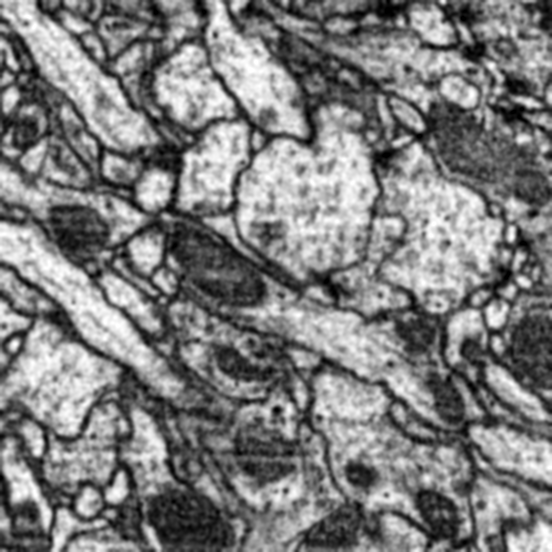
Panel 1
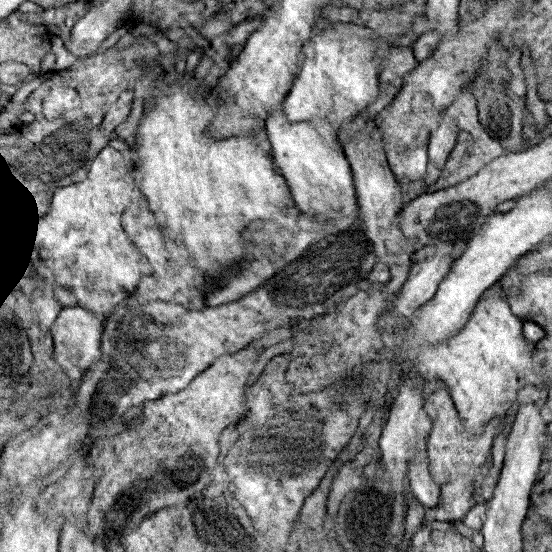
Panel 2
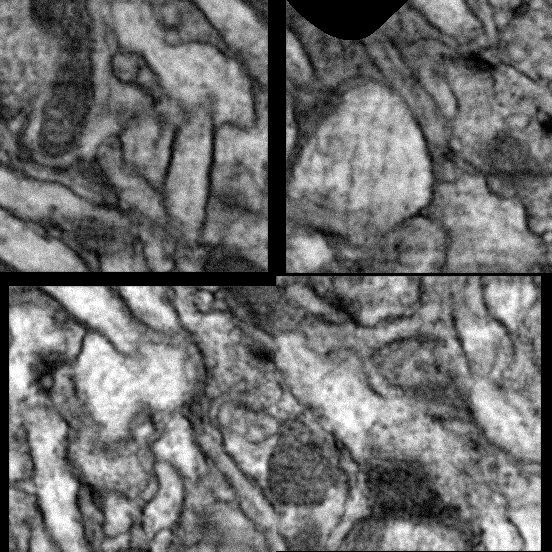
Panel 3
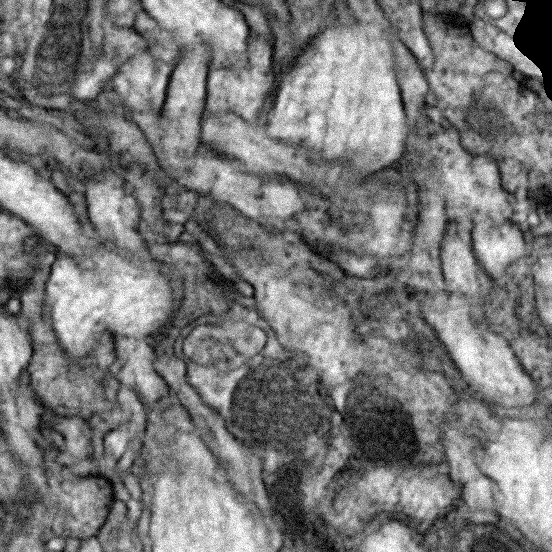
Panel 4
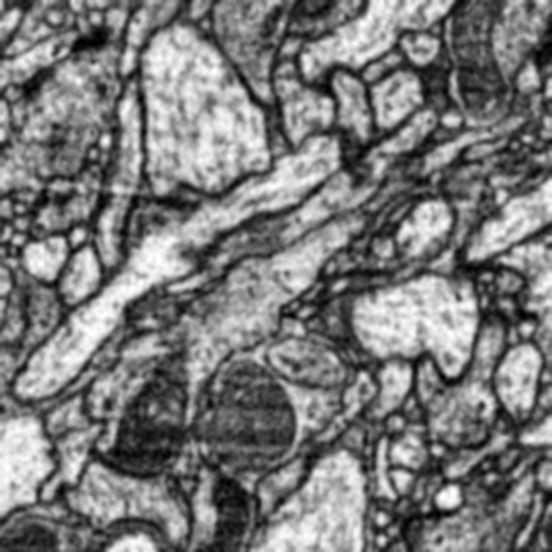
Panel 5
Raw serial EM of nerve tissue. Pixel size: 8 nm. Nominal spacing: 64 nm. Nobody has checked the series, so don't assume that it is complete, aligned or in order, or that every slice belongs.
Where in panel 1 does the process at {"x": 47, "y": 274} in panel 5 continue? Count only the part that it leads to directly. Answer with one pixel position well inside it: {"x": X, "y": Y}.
{"x": 495, "y": 311}

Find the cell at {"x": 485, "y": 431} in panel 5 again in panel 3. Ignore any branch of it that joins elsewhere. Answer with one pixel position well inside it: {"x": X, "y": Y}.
{"x": 125, "y": 471}

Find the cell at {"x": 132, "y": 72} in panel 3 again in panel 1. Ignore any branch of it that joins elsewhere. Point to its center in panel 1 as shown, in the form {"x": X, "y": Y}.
{"x": 91, "y": 44}

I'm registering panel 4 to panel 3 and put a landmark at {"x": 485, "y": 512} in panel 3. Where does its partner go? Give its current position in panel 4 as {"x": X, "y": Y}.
{"x": 466, "y": 466}

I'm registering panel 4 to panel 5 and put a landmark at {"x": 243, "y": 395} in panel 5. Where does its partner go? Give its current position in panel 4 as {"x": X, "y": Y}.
{"x": 285, "y": 381}

